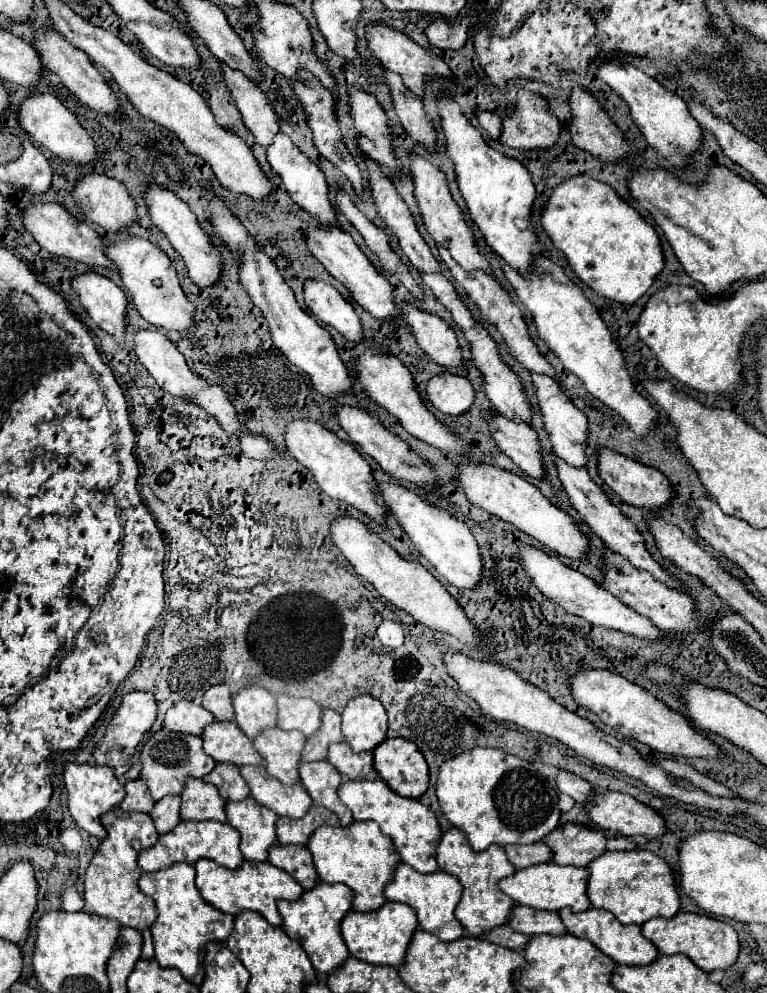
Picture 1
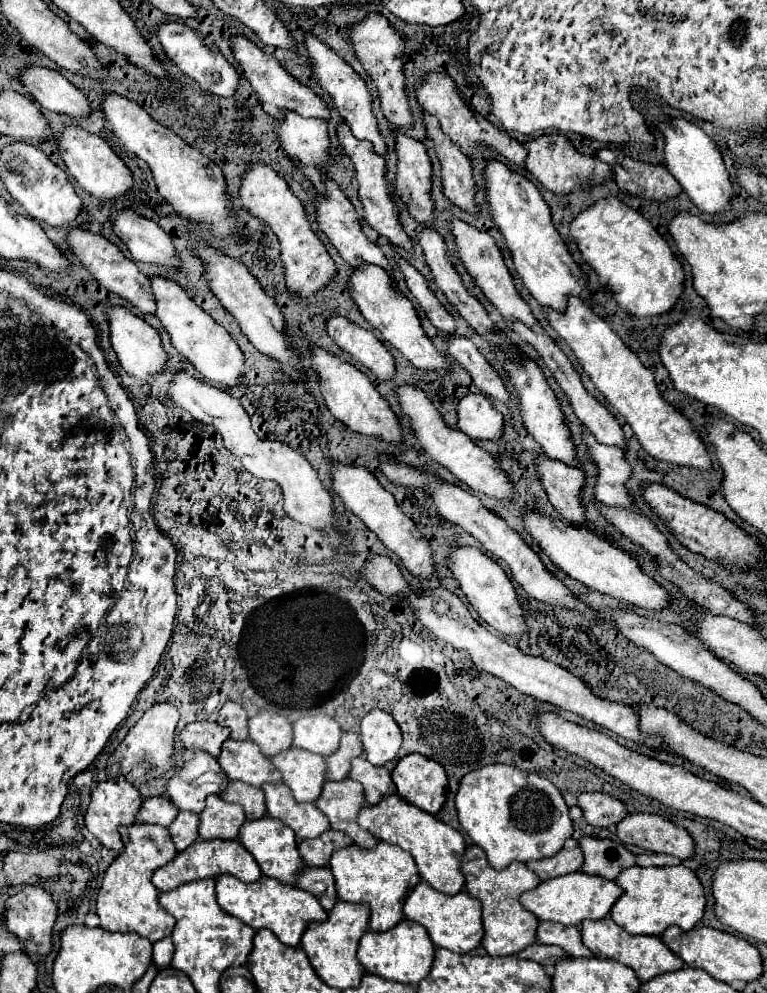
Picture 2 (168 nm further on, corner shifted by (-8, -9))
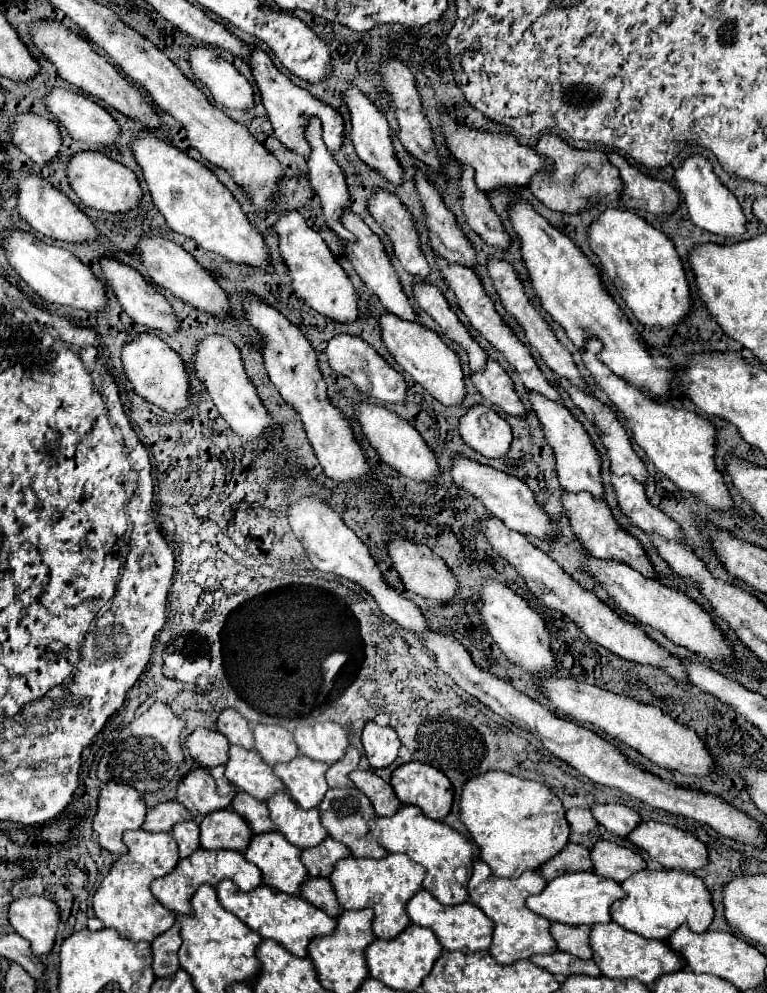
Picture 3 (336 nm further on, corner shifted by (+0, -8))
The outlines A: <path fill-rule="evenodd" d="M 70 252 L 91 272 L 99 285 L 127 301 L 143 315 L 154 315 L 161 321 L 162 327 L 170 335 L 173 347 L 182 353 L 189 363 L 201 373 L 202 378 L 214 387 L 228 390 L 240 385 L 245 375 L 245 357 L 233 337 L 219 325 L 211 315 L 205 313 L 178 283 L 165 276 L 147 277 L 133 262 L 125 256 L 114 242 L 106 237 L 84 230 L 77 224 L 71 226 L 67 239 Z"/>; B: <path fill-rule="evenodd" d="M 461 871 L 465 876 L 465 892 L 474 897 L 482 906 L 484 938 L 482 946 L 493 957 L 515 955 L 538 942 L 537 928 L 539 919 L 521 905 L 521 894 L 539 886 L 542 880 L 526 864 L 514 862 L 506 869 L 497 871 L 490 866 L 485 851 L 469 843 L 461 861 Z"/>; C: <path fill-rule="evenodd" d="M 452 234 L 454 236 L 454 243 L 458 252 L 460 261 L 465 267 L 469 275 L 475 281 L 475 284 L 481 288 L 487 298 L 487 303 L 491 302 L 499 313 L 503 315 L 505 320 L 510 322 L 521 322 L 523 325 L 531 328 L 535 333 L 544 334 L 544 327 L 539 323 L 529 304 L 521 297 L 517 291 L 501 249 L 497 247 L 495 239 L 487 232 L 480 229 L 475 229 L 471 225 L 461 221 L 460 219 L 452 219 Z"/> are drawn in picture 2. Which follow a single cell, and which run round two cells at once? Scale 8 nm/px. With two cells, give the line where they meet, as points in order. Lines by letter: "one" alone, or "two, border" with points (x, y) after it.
A: two, border (151, 278), (151, 288), (155, 299), (155, 315)
B: one
C: one

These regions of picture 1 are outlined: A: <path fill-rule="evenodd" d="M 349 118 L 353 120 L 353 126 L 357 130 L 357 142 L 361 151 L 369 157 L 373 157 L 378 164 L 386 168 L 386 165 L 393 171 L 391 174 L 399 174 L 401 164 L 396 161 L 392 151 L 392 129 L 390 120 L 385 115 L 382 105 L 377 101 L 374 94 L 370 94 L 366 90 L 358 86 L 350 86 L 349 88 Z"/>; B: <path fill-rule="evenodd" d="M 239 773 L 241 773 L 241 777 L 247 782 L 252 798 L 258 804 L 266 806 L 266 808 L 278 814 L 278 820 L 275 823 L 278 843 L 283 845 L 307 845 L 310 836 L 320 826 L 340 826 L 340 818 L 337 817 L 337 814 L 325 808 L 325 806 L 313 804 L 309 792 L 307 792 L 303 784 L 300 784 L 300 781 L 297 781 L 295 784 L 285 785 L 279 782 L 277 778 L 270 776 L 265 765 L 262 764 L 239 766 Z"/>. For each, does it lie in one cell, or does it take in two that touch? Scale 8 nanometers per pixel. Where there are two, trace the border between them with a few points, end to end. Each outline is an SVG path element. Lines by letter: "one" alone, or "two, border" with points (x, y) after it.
A: one
B: two, border (313, 804), (300, 817), (278, 816)

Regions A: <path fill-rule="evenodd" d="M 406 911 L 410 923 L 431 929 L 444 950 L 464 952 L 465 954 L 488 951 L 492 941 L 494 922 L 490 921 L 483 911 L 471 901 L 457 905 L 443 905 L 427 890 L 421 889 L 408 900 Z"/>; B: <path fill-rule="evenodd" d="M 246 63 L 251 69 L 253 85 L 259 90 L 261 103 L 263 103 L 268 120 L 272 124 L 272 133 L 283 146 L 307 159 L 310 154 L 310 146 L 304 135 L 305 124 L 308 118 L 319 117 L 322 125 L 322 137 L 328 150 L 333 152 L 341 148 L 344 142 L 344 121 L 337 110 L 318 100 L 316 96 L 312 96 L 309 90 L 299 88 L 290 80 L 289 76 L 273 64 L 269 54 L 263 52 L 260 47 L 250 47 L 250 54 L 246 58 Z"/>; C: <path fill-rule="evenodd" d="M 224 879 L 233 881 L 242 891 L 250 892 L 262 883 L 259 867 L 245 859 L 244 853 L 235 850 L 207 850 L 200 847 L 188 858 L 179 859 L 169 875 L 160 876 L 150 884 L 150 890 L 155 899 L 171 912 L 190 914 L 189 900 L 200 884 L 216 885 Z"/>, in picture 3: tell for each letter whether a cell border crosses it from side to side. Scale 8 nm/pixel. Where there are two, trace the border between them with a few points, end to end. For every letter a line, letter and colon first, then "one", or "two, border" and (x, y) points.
A: one
B: one
C: one

